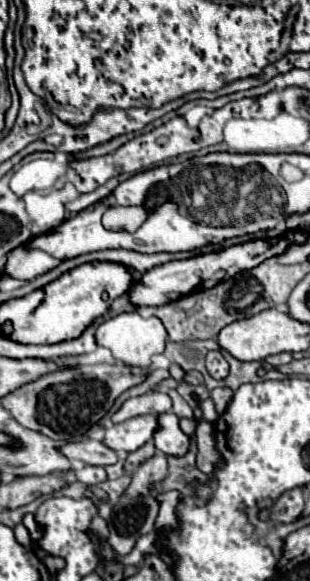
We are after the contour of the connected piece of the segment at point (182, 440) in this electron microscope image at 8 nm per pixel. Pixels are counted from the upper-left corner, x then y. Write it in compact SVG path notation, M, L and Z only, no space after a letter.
M166 413L158 417L158 423L162 423L162 431L154 435L156 449L162 451L164 455L184 457L186 451L190 449L190 437L180 429L178 417L174 413Z

